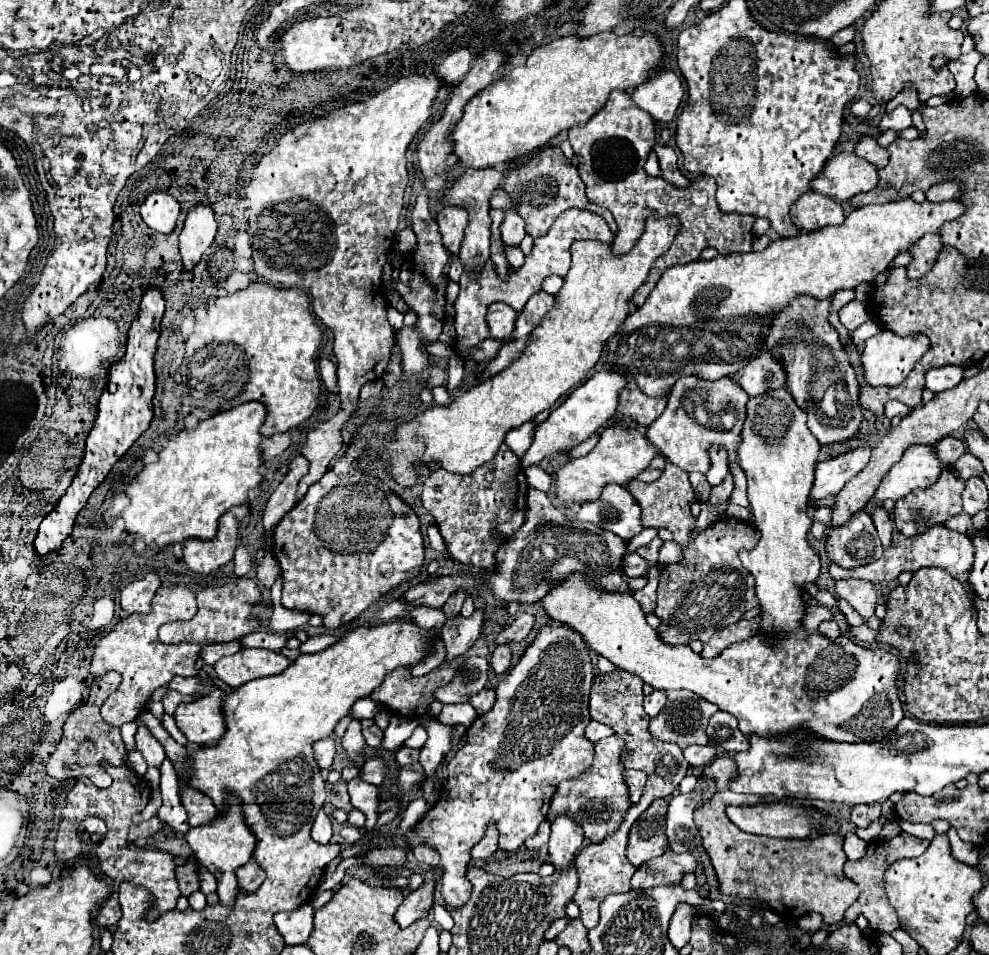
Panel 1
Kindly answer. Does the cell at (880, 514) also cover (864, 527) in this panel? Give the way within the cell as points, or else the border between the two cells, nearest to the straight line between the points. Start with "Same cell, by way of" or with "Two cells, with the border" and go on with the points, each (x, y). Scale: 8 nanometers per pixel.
Two cells, with the border (870, 512), (872, 520), (874, 521), (875, 529), (877, 530), (879, 536), (879, 541), (882, 543), (883, 549)

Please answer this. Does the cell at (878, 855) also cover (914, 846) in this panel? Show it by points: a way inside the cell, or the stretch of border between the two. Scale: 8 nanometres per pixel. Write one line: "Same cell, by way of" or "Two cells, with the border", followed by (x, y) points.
Same cell, by way of (896, 851)

